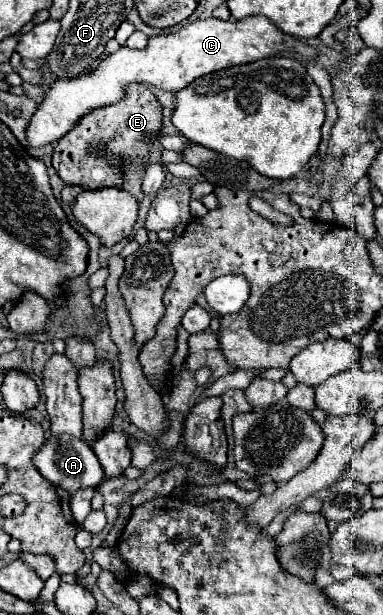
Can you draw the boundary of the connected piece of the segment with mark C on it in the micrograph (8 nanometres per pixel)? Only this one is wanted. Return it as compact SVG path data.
M250 16L240 22L206 18L206 20L196 20L192 24L186 24L172 34L150 36L146 48L142 50L132 50L128 46L122 46L118 52L108 54L94 68L86 70L82 76L54 80L48 86L44 100L40 102L38 110L32 114L26 126L26 140L32 148L58 142L72 128L76 128L80 118L86 116L88 112L122 100L126 88L134 82L168 90L168 92L180 92L182 88L186 88L188 84L192 84L196 78L204 74L210 74L228 66L238 66L246 62L256 62L260 58L276 56L284 48L294 50L304 58L316 58L314 48L304 46L292 36L280 32L264 16Z

